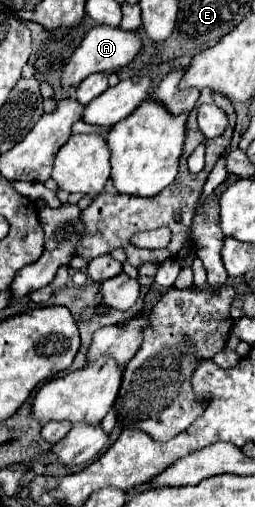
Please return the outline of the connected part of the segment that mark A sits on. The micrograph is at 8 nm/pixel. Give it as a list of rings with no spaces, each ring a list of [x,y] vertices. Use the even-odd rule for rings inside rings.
[[[95,26],[87,32],[85,40],[77,46],[77,52],[69,58],[69,64],[65,64],[65,72],[61,74],[61,86],[63,88],[75,88],[81,80],[85,80],[89,74],[95,72],[113,72],[125,64],[129,64],[135,54],[141,48],[141,40],[135,32],[125,32],[121,28],[113,26]]]

